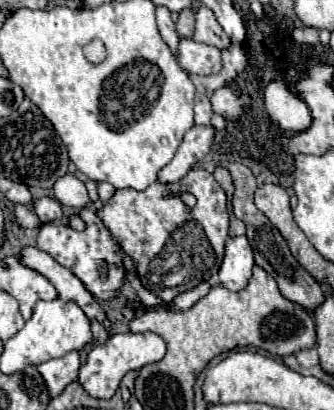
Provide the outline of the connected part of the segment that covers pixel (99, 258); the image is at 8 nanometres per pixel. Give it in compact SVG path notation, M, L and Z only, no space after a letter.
M82 209L80 215L86 223L84 231L74 231L62 223L44 223L38 235L38 249L46 251L54 261L68 267L96 299L112 299L124 283L124 265L122 255L118 253L120 247L94 211Z

